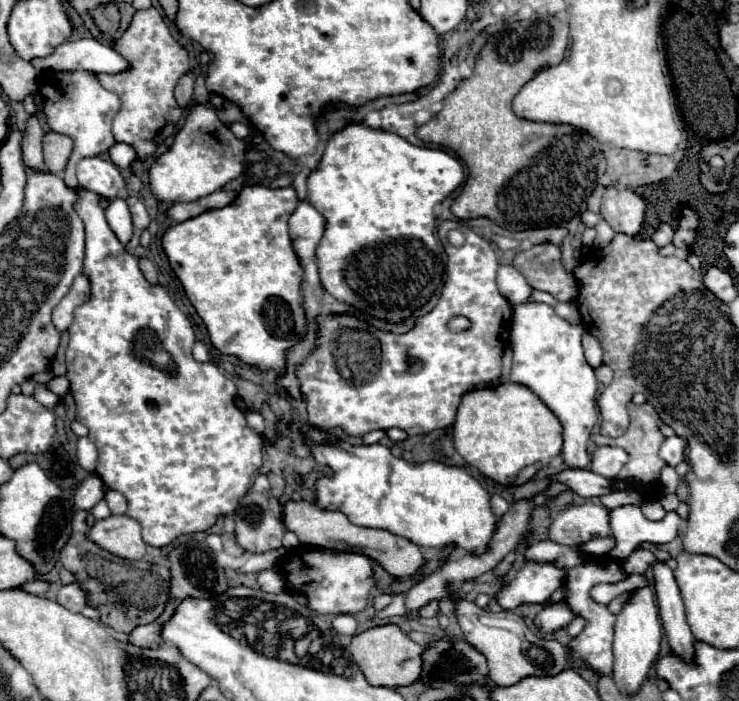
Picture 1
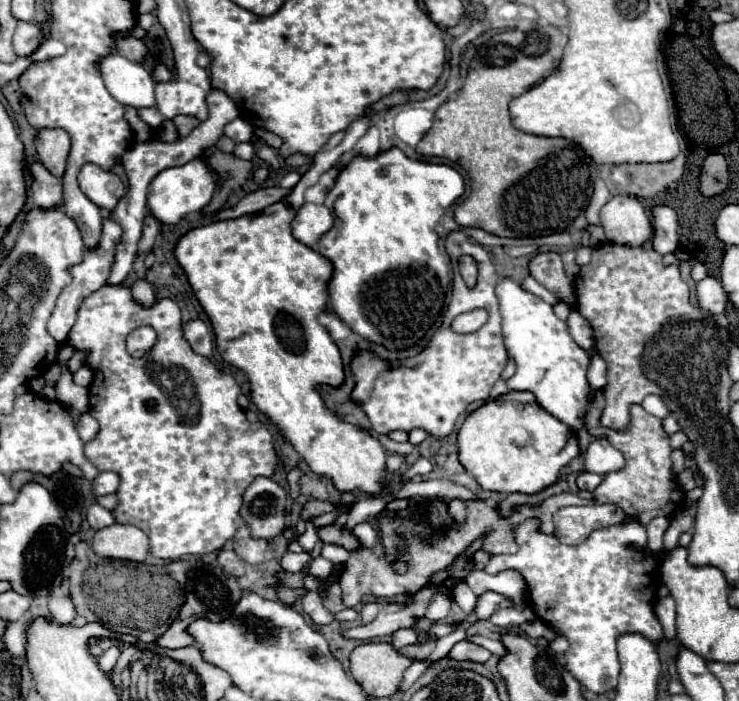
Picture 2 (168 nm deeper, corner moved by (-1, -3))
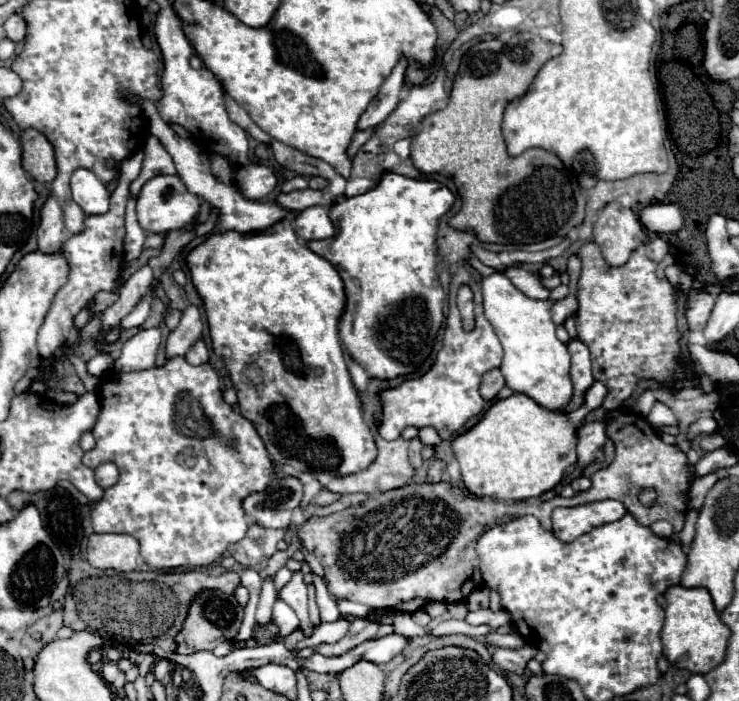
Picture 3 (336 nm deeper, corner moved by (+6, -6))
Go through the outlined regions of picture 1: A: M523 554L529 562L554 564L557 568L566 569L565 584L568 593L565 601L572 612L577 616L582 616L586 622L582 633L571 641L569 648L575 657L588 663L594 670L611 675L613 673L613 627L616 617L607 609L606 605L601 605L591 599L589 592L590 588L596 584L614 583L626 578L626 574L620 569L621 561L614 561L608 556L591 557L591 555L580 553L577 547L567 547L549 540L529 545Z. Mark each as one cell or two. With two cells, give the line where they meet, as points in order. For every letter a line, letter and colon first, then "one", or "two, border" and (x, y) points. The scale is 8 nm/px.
A: one

